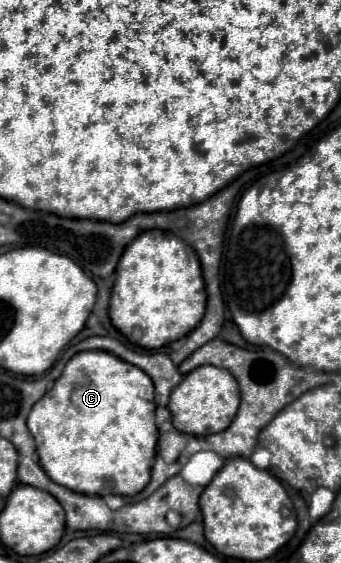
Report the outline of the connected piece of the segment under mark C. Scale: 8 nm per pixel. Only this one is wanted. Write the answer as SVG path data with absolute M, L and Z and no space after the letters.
M81 351L69 359L53 389L37 401L29 413L27 427L35 437L39 463L47 477L73 493L85 495L137 495L149 483L155 445L159 439L155 423L155 389L151 377L139 367L107 351Z

